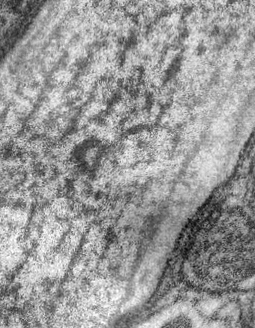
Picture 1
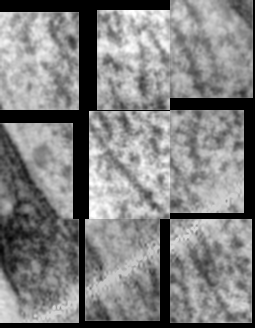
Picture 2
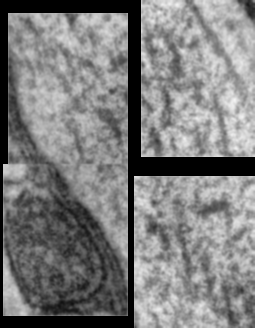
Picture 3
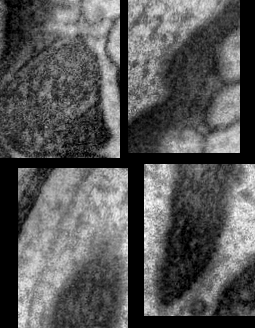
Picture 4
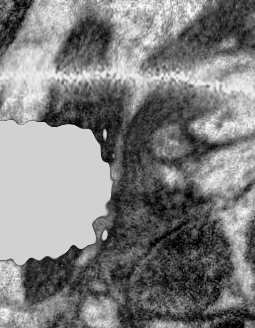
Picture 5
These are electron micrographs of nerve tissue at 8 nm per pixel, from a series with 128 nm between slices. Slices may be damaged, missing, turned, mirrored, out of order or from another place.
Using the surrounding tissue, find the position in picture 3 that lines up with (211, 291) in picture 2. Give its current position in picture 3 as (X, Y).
(226, 304)

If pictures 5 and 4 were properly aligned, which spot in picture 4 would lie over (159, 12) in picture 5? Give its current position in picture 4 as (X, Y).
(151, 0)

